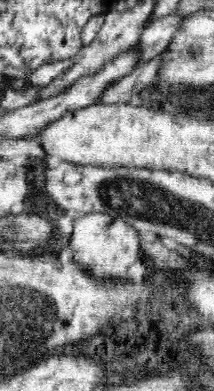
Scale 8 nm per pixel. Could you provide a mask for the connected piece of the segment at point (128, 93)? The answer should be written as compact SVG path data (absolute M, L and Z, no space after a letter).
M158 55L152 58L148 64L141 64L134 71L128 72L128 76L116 78L116 82L112 82L102 98L96 103L114 104L131 102L132 99L137 98L137 95L142 90L147 89L148 86L154 85L156 78L158 78L158 71L163 66L163 60Z

